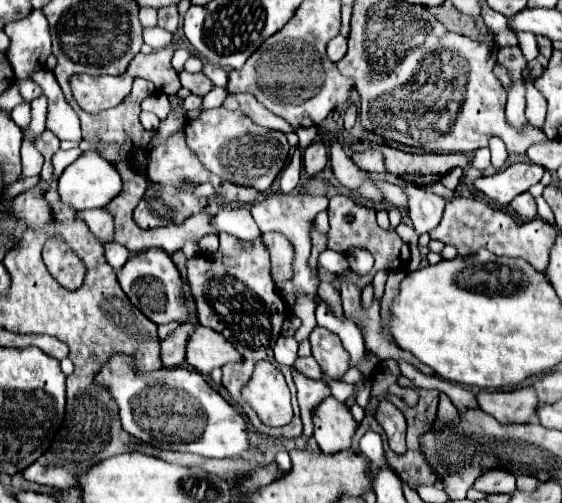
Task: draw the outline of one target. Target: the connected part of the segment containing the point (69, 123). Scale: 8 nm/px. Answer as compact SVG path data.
M39 69L31 73L31 79L41 85L43 93L49 99L49 109L46 115L46 128L53 132L59 139L71 139L79 141L81 139L81 127L79 127L79 117L69 103L65 101L59 83L55 81L53 71L49 69Z

